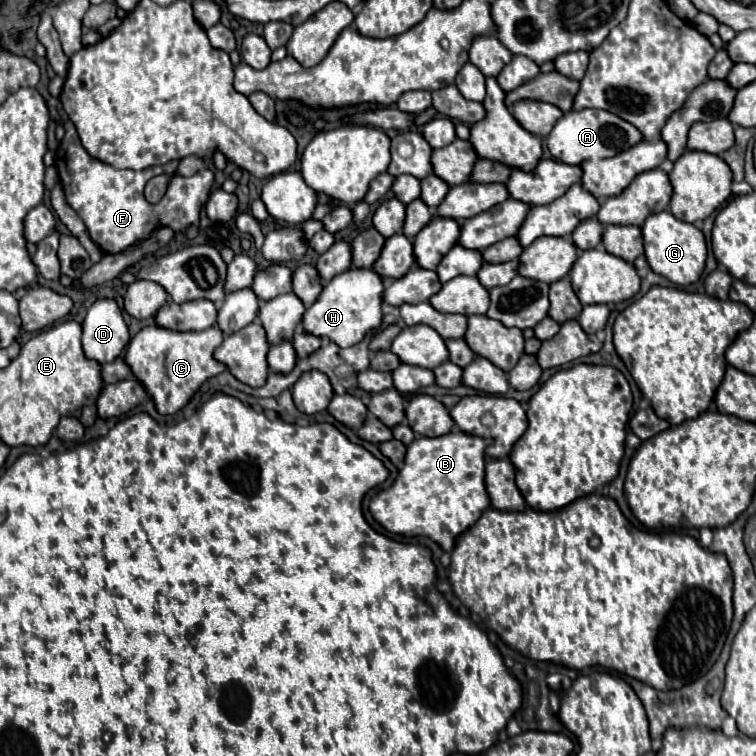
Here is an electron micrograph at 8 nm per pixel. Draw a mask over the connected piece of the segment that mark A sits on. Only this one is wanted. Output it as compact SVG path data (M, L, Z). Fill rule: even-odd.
M585 108L579 112L571 110L561 116L561 120L555 124L551 134L547 136L547 148L551 156L563 164L581 164L583 160L591 160L591 158L611 158L623 150L629 150L641 140L643 140L643 134L627 120L607 110Z

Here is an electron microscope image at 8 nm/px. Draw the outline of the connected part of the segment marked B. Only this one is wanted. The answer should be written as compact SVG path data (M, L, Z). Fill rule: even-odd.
M461 430L445 436L417 436L405 454L405 466L399 470L391 488L381 490L369 504L373 518L389 532L403 536L429 536L445 552L451 552L459 534L469 530L483 510L489 508L485 490L485 448L491 438L479 438Z

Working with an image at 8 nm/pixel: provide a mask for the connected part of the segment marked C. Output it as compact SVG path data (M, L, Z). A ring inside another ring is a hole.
M157 326L143 328L125 348L125 364L131 368L133 376L143 384L147 394L153 398L159 414L175 414L181 410L199 386L221 374L225 366L215 362L213 352L223 342L223 334L217 326L211 326L201 332L173 332Z

